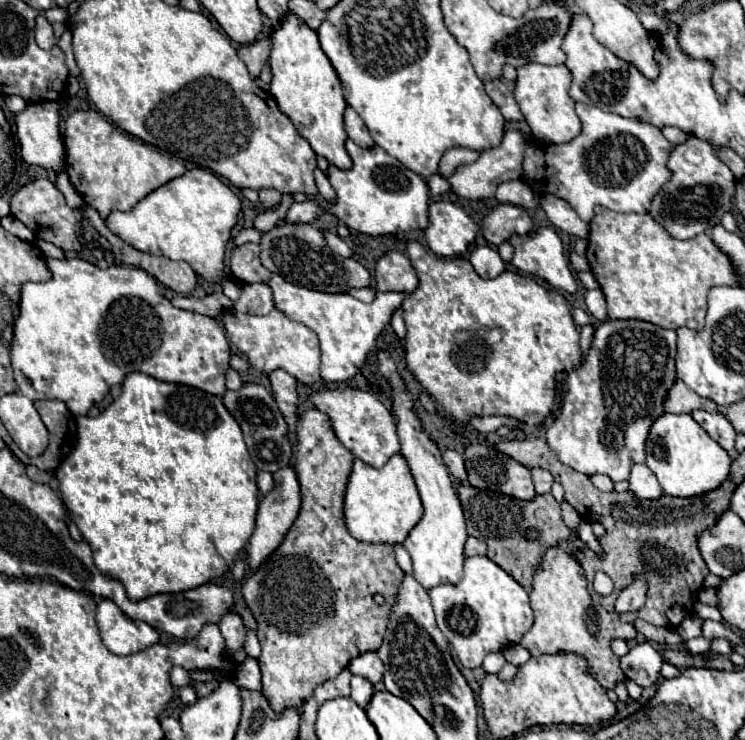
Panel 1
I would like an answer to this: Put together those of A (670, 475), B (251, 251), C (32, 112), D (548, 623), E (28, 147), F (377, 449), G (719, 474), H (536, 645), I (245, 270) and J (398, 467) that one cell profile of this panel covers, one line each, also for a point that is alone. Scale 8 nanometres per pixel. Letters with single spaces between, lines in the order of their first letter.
A G
B I
C E
D H
F
J

